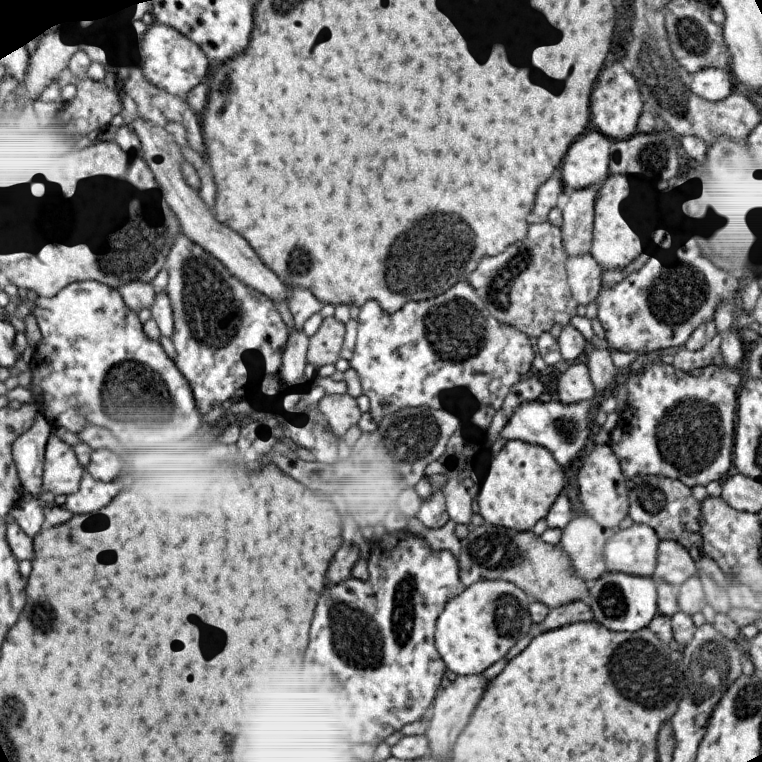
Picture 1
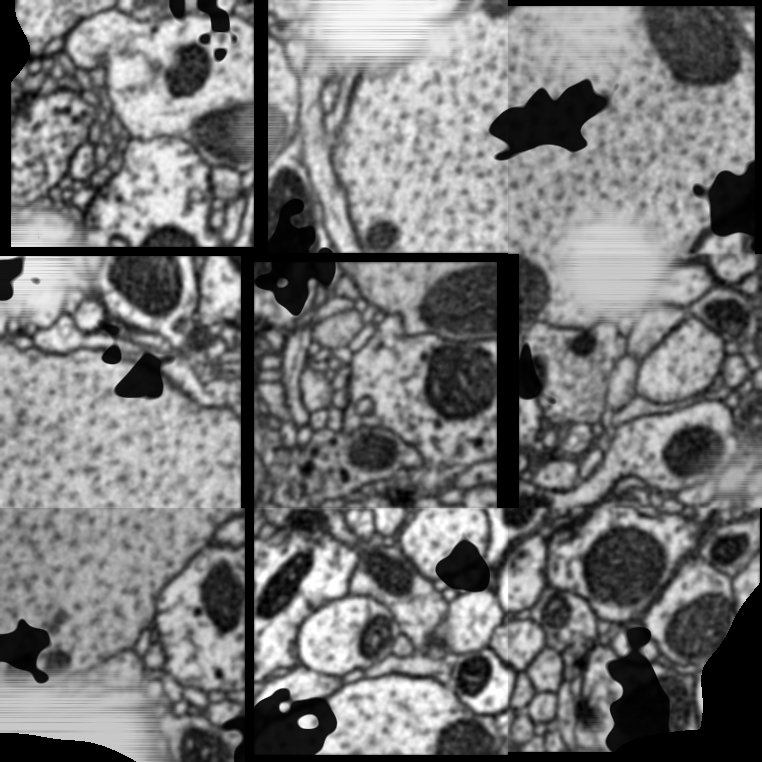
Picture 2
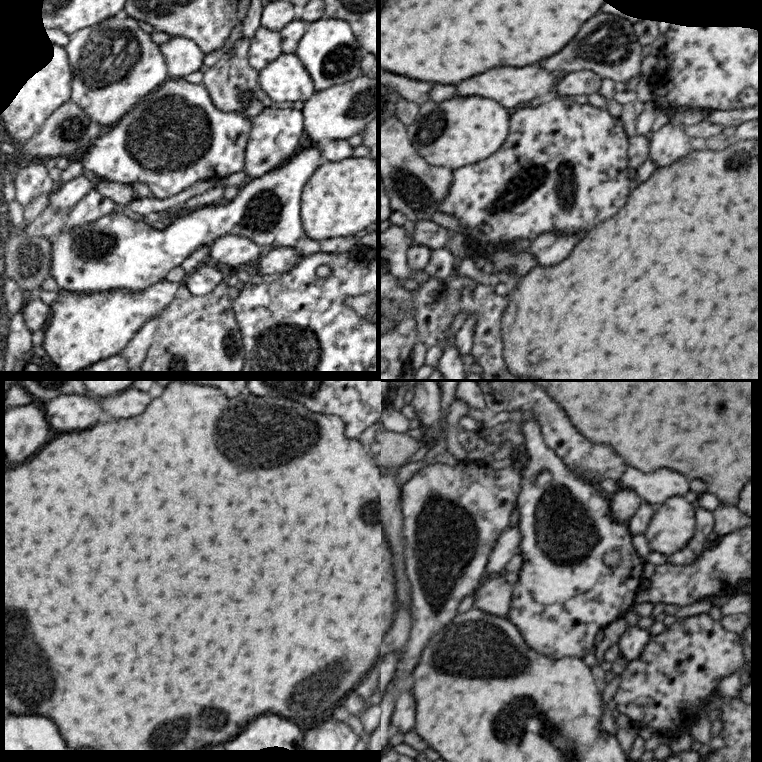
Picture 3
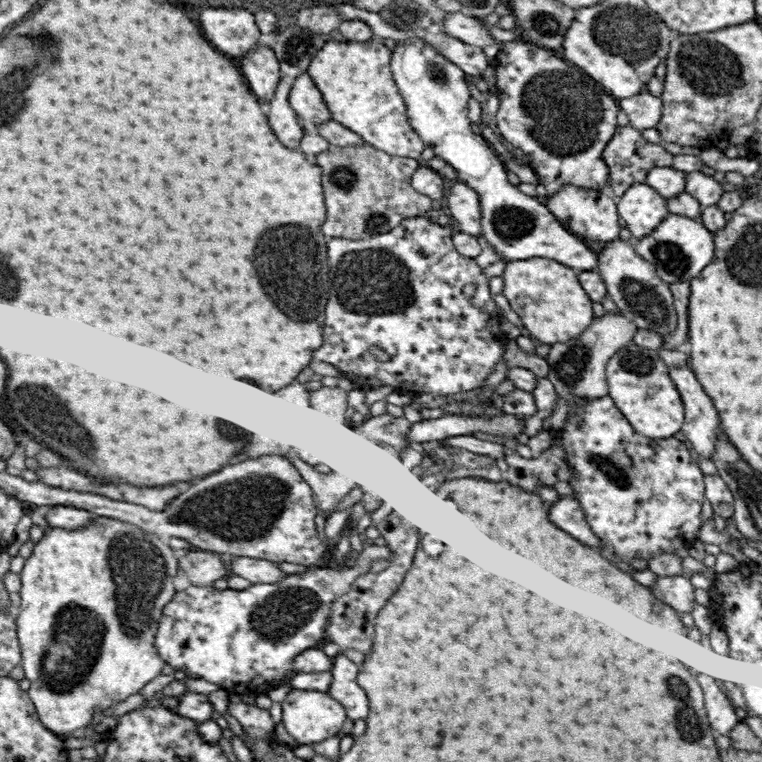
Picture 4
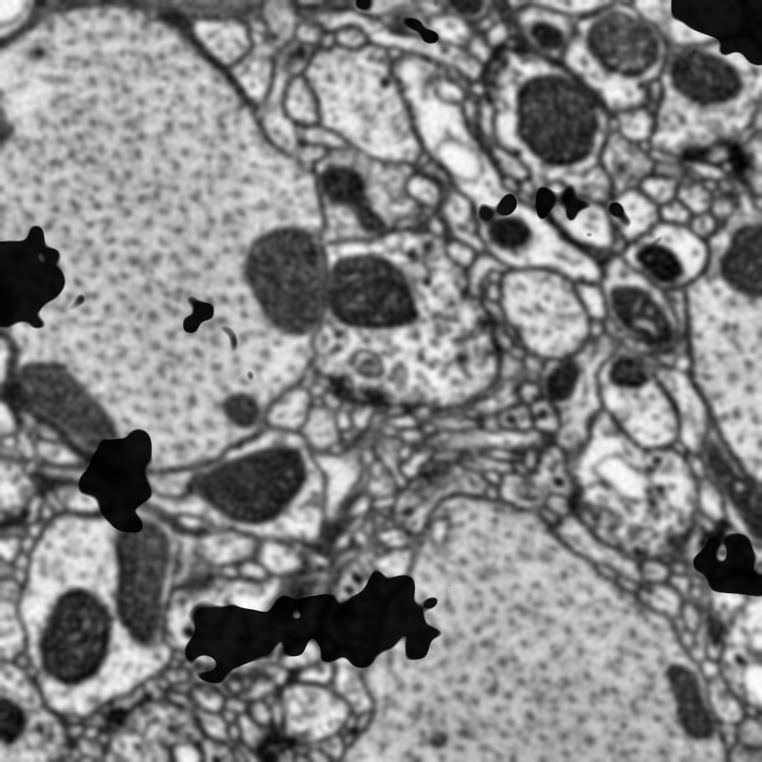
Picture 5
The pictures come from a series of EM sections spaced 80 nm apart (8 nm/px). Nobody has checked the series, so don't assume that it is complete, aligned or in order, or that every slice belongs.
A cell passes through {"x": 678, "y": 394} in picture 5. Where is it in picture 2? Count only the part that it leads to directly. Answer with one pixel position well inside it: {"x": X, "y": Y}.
{"x": 298, "y": 686}

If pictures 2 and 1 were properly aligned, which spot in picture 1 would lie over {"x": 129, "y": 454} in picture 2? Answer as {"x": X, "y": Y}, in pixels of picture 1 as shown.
{"x": 209, "y": 561}

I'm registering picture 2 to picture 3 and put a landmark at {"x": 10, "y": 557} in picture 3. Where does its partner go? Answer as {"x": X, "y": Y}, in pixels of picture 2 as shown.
{"x": 707, "y": 130}

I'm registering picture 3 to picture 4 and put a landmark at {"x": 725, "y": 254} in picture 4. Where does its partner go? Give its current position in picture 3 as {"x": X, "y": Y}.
{"x": 344, "y": 12}

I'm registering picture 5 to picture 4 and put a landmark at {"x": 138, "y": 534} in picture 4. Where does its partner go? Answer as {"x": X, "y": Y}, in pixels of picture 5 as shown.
{"x": 147, "y": 515}

